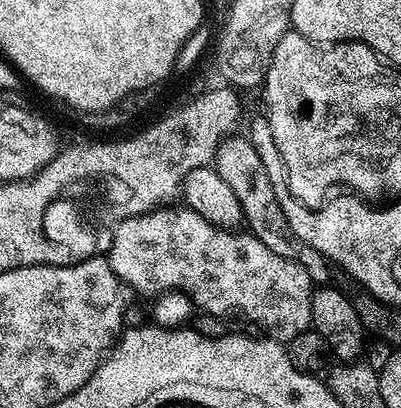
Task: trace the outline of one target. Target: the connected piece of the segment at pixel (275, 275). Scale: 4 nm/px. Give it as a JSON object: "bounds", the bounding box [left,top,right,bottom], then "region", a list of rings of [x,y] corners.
{"bounds":[107,206,315,342],"region":[[[162,206],[142,216],[124,217],[118,224],[121,225],[113,232],[113,245],[107,251],[107,259],[126,289],[146,292],[150,298],[167,292],[181,292],[192,301],[192,307],[198,313],[230,316],[233,320],[258,324],[268,339],[278,342],[288,342],[310,331],[313,323],[311,298],[315,291],[313,280],[307,278],[303,266],[295,266],[295,262],[287,262],[287,258],[279,258],[279,254],[267,250],[252,232],[216,228],[207,222],[207,218],[199,218],[199,214],[184,206]]]}

